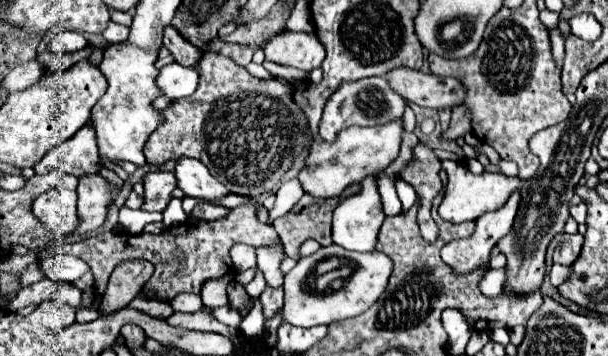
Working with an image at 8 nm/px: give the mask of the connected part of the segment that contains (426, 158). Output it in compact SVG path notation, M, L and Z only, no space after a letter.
M417 144L413 150L413 160L401 172L401 178L409 182L419 194L419 176L439 176L437 174L439 170L441 170L441 160L433 154L433 150L427 144Z

